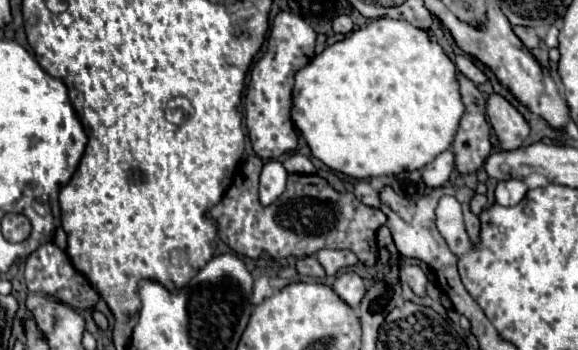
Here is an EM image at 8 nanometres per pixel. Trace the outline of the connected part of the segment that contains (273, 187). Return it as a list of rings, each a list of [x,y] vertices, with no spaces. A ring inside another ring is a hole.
[[[270,160],[264,164],[262,174],[260,174],[262,206],[270,206],[270,202],[274,202],[282,194],[282,190],[286,190],[286,178],[288,178],[288,172],[280,162]]]

